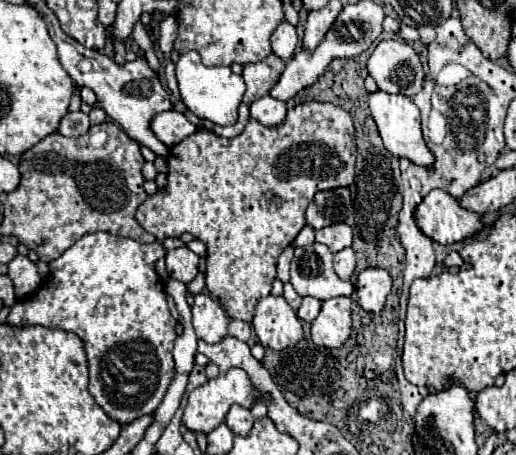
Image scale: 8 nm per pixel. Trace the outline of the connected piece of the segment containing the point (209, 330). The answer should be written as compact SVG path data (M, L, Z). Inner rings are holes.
M196 294L192 306L192 324L198 338L208 344L216 344L228 334L230 318L226 316L220 302L210 294Z

